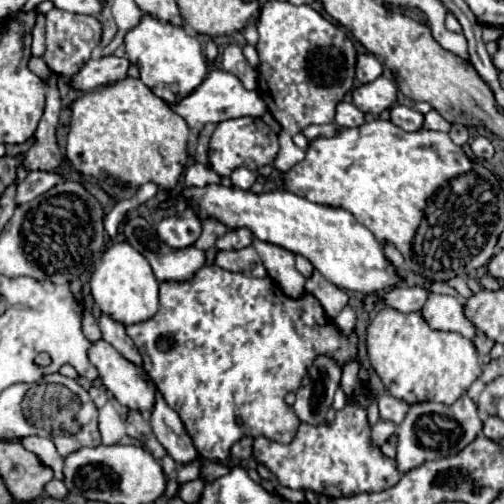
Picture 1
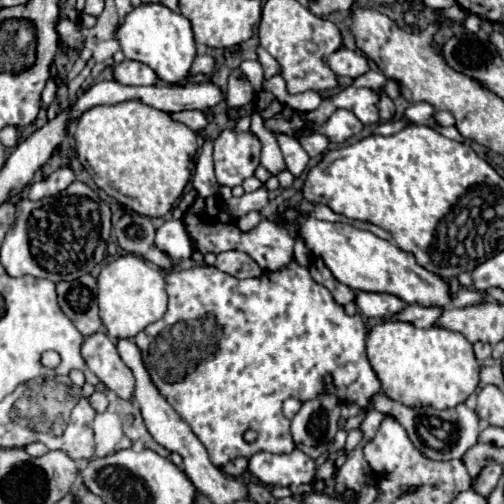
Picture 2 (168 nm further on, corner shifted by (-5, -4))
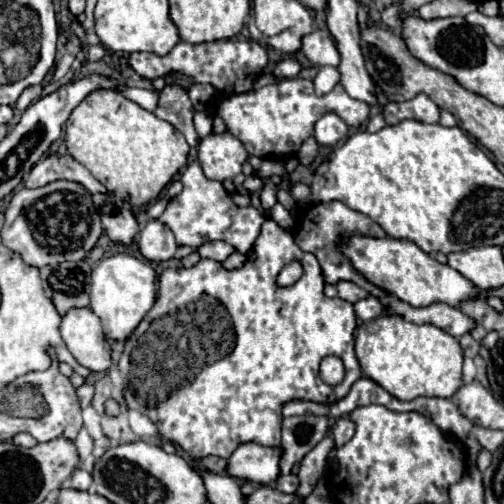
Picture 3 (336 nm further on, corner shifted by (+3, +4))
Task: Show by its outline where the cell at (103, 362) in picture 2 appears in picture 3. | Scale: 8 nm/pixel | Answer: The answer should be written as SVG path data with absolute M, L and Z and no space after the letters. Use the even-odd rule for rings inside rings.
M74 308L62 316L60 334L78 364L92 372L106 372L110 368L110 344L98 316L90 308Z

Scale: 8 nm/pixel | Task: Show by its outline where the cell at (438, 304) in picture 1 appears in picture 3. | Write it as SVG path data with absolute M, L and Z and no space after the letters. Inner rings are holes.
M368 296L368 298L364 298L364 300L360 300L360 302L354 304L354 312L356 312L356 316L362 318L362 320L374 320L374 318L378 318L380 314L386 312L386 306L380 302L380 298Z

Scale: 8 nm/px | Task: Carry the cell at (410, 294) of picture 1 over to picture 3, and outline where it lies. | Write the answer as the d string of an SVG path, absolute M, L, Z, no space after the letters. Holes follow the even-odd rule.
M340 282L338 284L338 296L342 300L346 300L346 302L356 304L356 300L364 300L364 296L370 296L370 292L364 290L364 288L360 288L354 282Z

